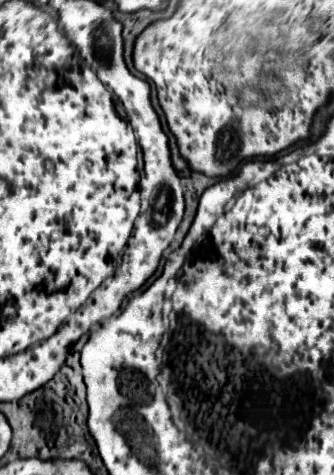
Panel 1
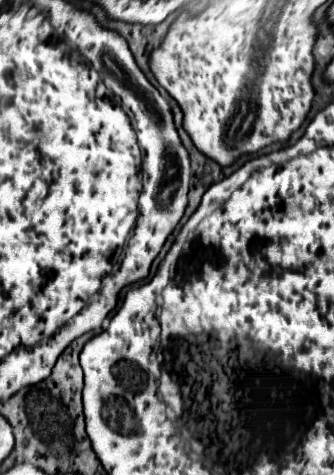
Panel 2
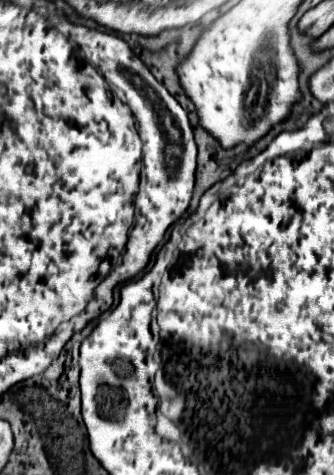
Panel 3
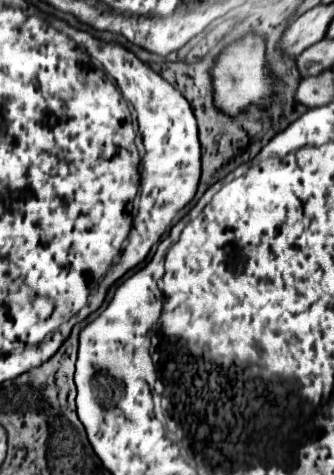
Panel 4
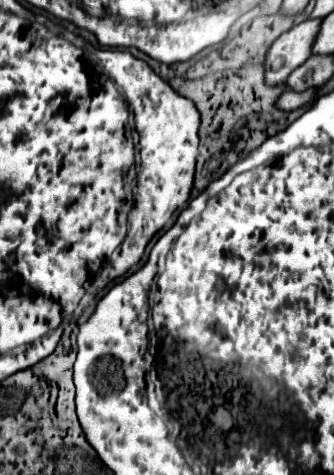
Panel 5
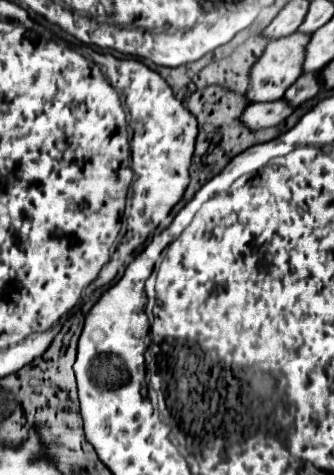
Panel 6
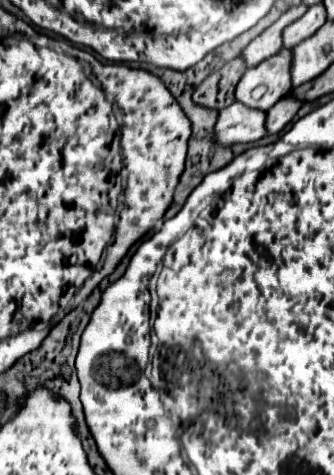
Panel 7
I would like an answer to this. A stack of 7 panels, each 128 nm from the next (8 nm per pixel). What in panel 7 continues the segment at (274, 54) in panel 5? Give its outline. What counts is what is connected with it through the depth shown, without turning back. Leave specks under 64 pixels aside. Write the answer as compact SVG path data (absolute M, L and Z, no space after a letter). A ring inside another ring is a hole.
M282 48L276 56L244 72L244 76L236 86L236 100L248 108L266 112L292 88L288 68L290 68L290 50ZM262 86L264 86L264 94L258 98L254 92Z

